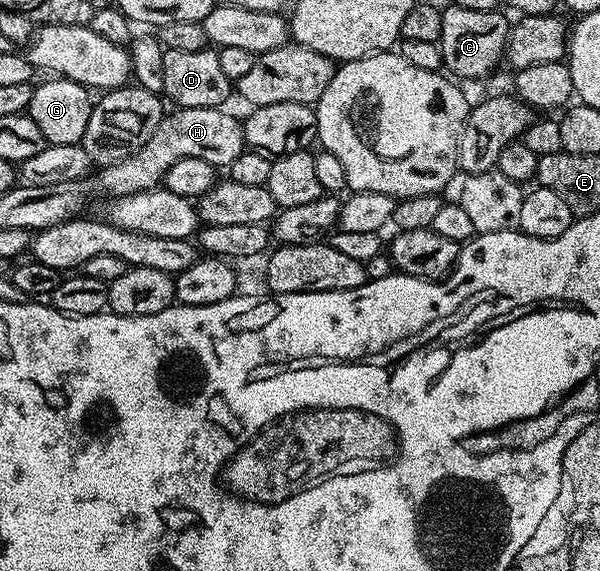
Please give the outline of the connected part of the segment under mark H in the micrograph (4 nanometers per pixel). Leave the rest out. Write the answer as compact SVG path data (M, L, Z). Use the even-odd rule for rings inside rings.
M181 107L164 114L156 131L145 145L119 163L106 164L99 175L99 191L106 197L128 195L149 191L162 184L167 167L181 157L201 157L217 169L230 168L231 162L245 150L242 122L227 112L227 109L189 109Z

